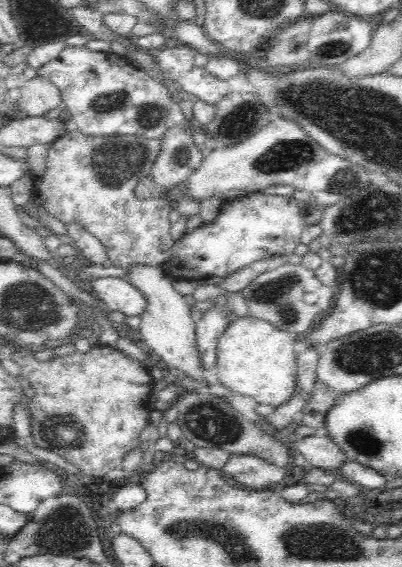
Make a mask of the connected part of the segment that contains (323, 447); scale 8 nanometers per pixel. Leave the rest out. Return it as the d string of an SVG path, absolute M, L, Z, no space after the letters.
M311 434L295 437L294 453L300 453L307 459L308 467L323 468L334 472L345 462L345 455L328 435Z

